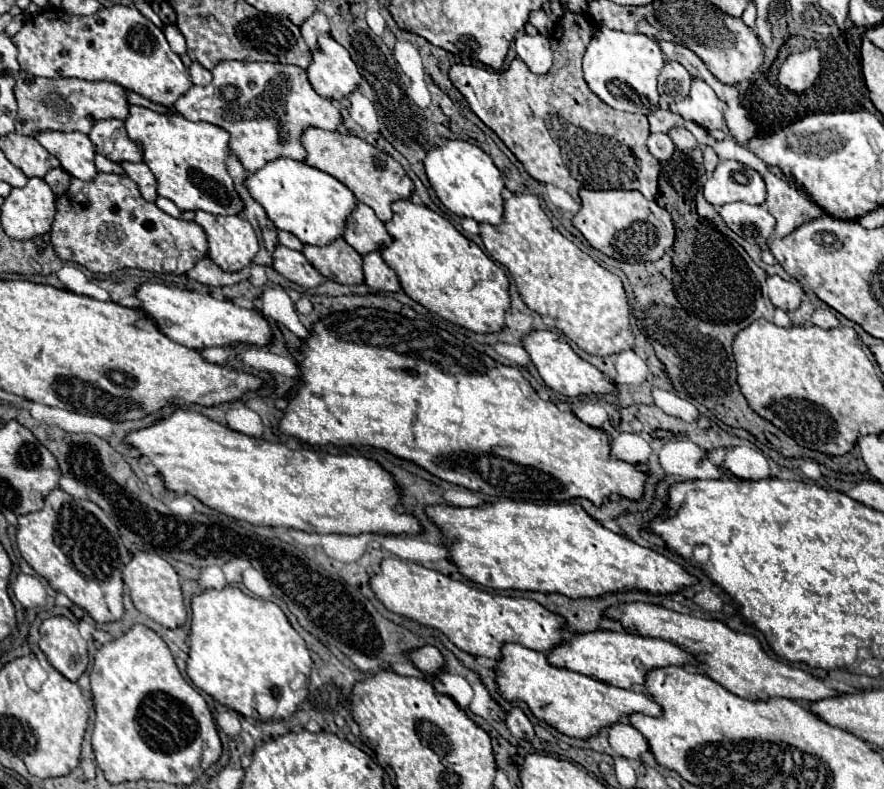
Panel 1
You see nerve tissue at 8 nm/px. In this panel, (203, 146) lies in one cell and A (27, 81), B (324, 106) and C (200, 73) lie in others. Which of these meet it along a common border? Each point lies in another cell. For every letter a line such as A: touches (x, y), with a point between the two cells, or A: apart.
A: touches (127, 111)
B: touches (207, 122)
C: apart

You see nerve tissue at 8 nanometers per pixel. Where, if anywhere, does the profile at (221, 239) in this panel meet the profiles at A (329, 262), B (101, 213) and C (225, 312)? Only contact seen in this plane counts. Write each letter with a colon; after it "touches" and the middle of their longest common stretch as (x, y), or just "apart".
A: apart
B: touches (205, 233)
C: apart

